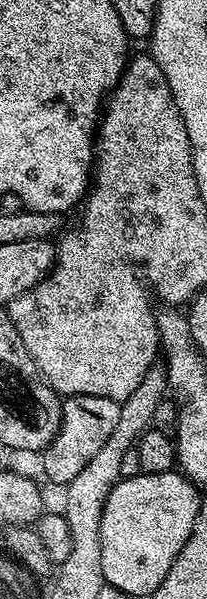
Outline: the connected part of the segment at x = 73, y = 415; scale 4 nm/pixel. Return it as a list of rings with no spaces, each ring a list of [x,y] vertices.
[[[70,395],[62,398],[59,433],[55,433],[55,437],[39,455],[46,477],[58,485],[75,481],[75,473],[79,473],[83,465],[87,465],[87,461],[91,461],[91,457],[95,457],[99,449],[103,449],[107,437],[111,437],[116,423],[119,422],[120,412],[121,404],[116,399],[90,395]]]

